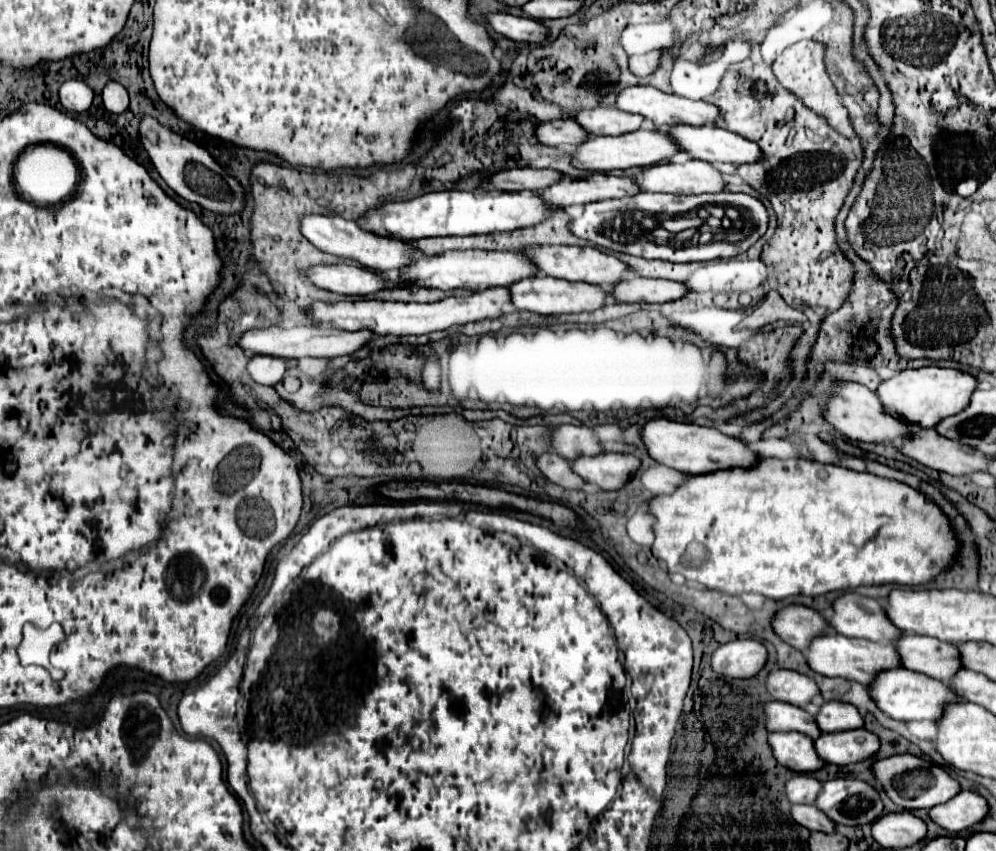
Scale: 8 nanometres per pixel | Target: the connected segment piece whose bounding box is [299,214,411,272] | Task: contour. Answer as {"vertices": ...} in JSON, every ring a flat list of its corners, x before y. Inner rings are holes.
{"vertices":[[305,214,299,218,299,230,301,234,319,250,335,254,335,256,343,256,343,258,351,258,351,260,359,260,363,266,367,268,375,268,375,270,385,270,385,272,395,272,399,266,407,266,409,262,409,246,405,242,399,240,391,240,391,238,379,238,375,234,367,234,363,230,359,230,357,222,353,220,345,220,341,216,323,216,323,214]]}

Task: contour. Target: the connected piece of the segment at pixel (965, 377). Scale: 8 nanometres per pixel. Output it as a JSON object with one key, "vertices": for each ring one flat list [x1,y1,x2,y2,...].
{"vertices":[[927,366,917,370,903,370,895,374,893,378,885,380,877,388,877,396,883,404,885,414,897,416,899,420,907,424,915,424,921,428,933,428,939,420,957,414,967,406,971,392,975,390,977,380,971,374,951,370,951,368,939,368,939,366]]}

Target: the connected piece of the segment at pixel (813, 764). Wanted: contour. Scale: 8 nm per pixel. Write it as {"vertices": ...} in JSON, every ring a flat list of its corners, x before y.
{"vertices":[[771,732,767,744,775,760,795,772,815,772,823,766,823,760,815,754,813,740,801,732]]}

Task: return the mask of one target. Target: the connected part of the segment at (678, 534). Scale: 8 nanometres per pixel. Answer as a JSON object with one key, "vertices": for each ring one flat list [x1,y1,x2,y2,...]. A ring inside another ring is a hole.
{"vertices":[[761,458,751,468,727,468,727,470,717,470,711,474,689,476,675,492,651,498,647,502,647,512,655,518,655,524,653,524,655,542,651,546,651,552,655,558,663,560,667,564,669,572,679,572,691,582,699,582,711,590,717,588,731,596,739,596,743,592,755,592,755,594,763,594,767,598,779,600,779,598,797,596,797,594,819,596,825,592,889,584,889,582,901,584,901,586,919,586,919,584,927,584,927,582,935,580,945,568,951,566,951,562,957,554,957,542,955,542,953,534,949,532,949,520,921,492,913,490,911,486,907,486,903,482,879,478,869,472,855,472,855,470,847,470,841,466,817,464,817,462,807,462,807,460]]}

